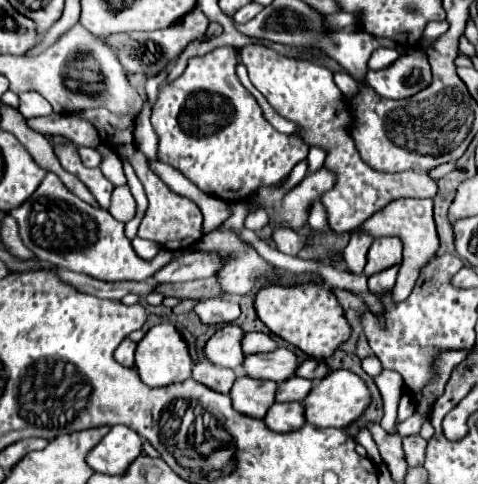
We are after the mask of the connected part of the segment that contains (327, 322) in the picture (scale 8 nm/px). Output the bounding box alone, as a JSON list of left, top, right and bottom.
[256,282,350,361]

